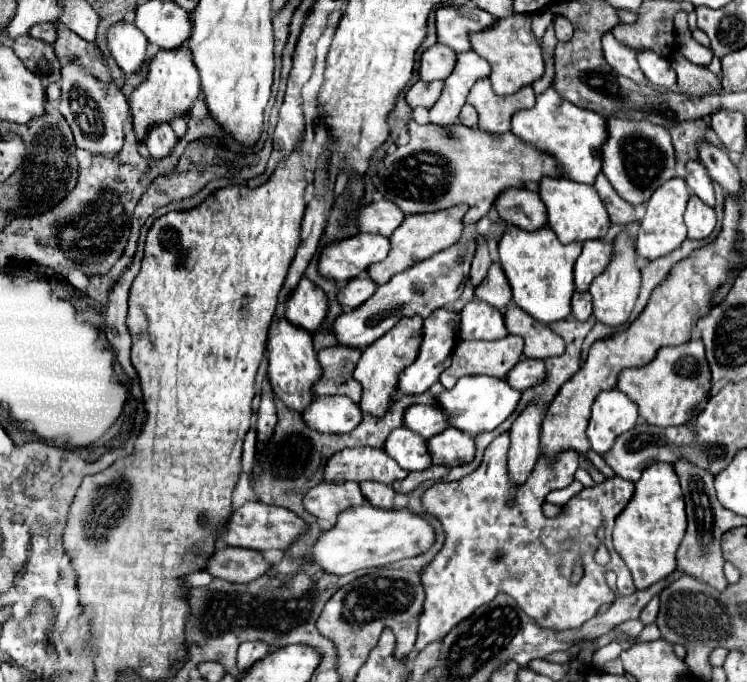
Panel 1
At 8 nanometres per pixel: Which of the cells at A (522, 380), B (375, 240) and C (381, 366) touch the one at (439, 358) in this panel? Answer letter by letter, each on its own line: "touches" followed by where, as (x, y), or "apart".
A: apart
B: apart
C: touches (413, 360)

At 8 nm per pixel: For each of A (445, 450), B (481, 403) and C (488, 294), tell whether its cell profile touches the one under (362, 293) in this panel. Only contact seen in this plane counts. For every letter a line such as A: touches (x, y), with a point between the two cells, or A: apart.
A: apart
B: apart
C: apart

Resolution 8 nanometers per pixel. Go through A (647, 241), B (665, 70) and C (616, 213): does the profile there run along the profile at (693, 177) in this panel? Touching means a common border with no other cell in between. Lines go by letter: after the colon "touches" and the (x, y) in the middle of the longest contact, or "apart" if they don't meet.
A: touches (687, 186)
B: apart
C: apart

